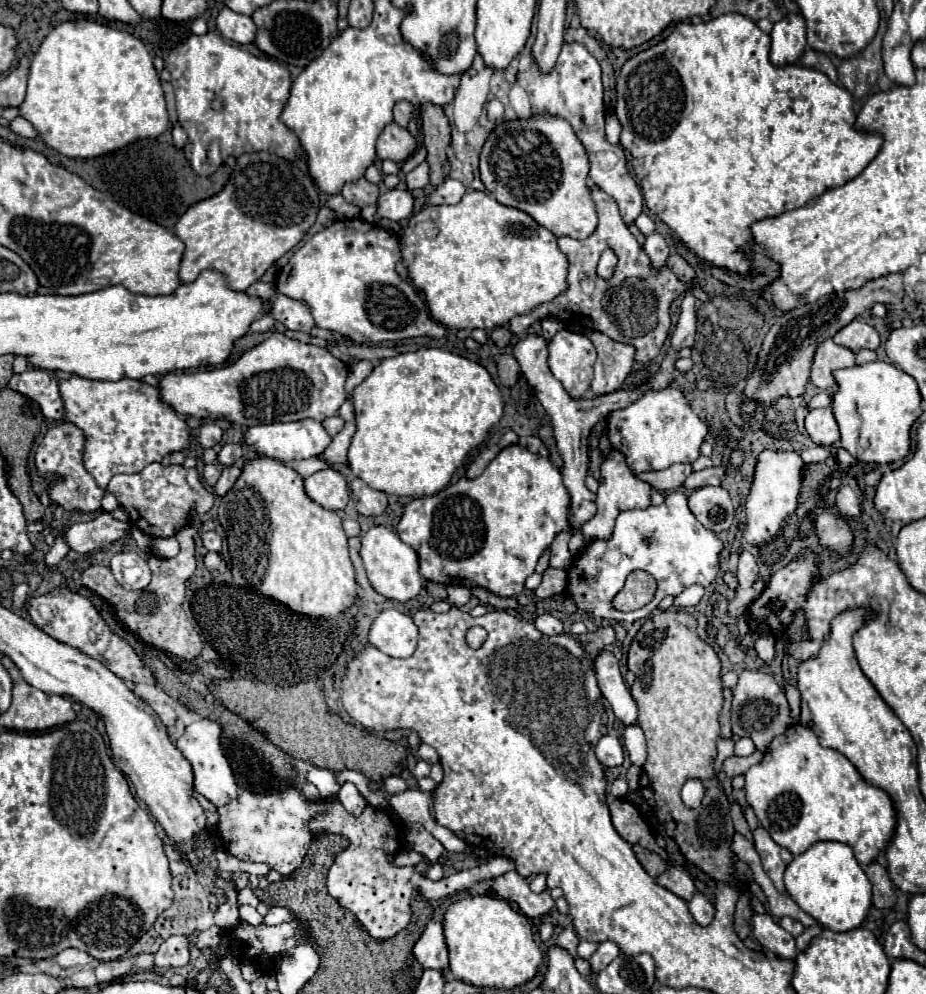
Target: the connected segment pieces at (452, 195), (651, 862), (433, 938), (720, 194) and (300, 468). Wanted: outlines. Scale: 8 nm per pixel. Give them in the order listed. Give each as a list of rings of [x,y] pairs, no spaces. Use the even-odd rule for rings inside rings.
[[[448,177],[440,187],[436,187],[428,195],[428,203],[430,205],[456,205],[464,193],[466,193],[466,187],[460,181]]]
[[[632,845],[632,849],[636,853],[636,859],[640,861],[640,865],[646,869],[646,873],[650,877],[658,877],[666,869],[666,863],[656,853],[652,853],[652,851],[648,851],[648,849],[640,847],[640,845]]]
[[[430,921],[414,945],[414,957],[424,969],[448,969],[448,947],[444,941],[442,923]]]
[[[724,13],[706,23],[690,23],[690,21],[676,23],[672,33],[664,41],[630,57],[622,65],[620,73],[616,75],[614,113],[616,113],[618,121],[622,123],[620,145],[624,149],[628,149],[632,155],[630,163],[632,163],[636,179],[642,187],[644,201],[646,201],[648,209],[658,219],[662,219],[680,237],[680,241],[684,245],[688,245],[700,259],[716,265],[716,267],[728,267],[738,273],[750,271],[750,259],[740,249],[744,249],[746,243],[752,241],[750,225],[754,221],[760,221],[766,217],[776,217],[790,209],[798,209],[798,207],[806,205],[810,199],[822,195],[824,191],[852,181],[866,169],[866,165],[876,157],[876,153],[882,147],[880,135],[866,135],[866,133],[854,129],[856,115],[852,109],[852,95],[844,87],[828,81],[828,77],[824,77],[824,73],[820,73],[818,69],[808,69],[802,65],[776,67],[770,63],[768,53],[770,53],[770,35],[760,31],[754,21],[750,21],[748,17],[744,17],[740,13]]]
[[[320,457],[302,459],[302,461],[290,461],[290,463],[286,463],[286,465],[292,467],[292,469],[294,469],[298,475],[302,475],[302,477],[308,477],[308,475],[312,475],[312,473],[316,473],[316,471],[328,467],[328,463],[326,463],[324,459],[320,459]]]

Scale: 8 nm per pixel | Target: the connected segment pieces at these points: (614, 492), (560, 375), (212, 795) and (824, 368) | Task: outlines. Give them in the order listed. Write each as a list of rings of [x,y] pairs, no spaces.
[[[612,451],[610,459],[606,457],[602,467],[600,467],[600,487],[598,487],[598,493],[596,493],[598,511],[582,527],[582,535],[586,537],[586,541],[612,537],[612,529],[614,529],[614,521],[616,521],[618,513],[628,511],[628,509],[646,509],[646,507],[650,507],[650,493],[652,493],[652,487],[648,483],[636,479],[632,469],[624,461],[624,455],[618,453],[618,451]]]
[[[560,329],[552,337],[548,367],[570,397],[580,399],[588,391],[594,361],[596,349],[586,335]]]
[[[200,719],[200,721],[188,725],[186,733],[176,743],[180,753],[184,753],[184,757],[192,765],[192,771],[194,771],[194,791],[200,793],[202,797],[206,797],[216,807],[226,805],[228,801],[236,799],[236,795],[238,795],[236,793],[238,785],[234,781],[230,763],[228,763],[228,759],[226,759],[226,755],[224,755],[224,751],[220,747],[220,731],[222,729],[220,729],[220,725],[216,721]]]
[[[824,339],[814,353],[812,369],[810,369],[810,381],[820,389],[834,389],[836,381],[832,377],[834,369],[854,367],[854,353],[848,347],[836,345],[832,339]]]

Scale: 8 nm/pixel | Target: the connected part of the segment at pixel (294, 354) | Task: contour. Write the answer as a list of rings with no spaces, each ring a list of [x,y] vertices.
[[[272,333],[266,341],[244,351],[240,359],[232,365],[224,365],[208,371],[196,371],[196,373],[162,375],[158,381],[158,395],[160,401],[168,403],[180,415],[190,415],[196,419],[226,419],[242,427],[274,423],[274,421],[300,421],[306,417],[314,421],[324,421],[326,417],[338,415],[338,409],[346,399],[344,393],[346,377],[348,377],[348,365],[344,365],[334,355],[330,355],[326,349],[288,339],[282,333]]]

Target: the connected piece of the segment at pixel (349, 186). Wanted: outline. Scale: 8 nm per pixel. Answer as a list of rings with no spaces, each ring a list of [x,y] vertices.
[[[364,177],[358,179],[358,181],[354,181],[354,183],[346,183],[344,189],[342,189],[342,197],[348,203],[356,205],[356,207],[374,205],[376,199],[378,199],[378,195],[380,195],[378,187],[374,183],[370,183],[370,181],[366,181]]]

